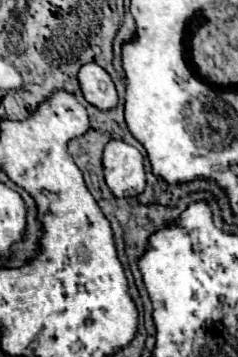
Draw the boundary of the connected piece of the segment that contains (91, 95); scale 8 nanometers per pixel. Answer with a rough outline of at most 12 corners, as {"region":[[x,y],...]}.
{"region":[[84,65],[78,81],[88,103],[116,105],[116,87],[102,67]]}

